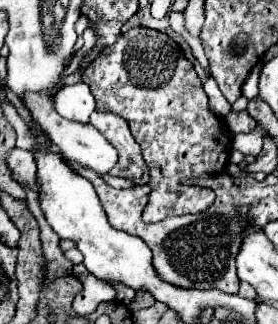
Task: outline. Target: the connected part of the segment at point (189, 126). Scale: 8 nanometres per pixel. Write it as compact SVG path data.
M131 28L85 68L81 82L89 84L97 110L121 114L127 120L133 138L143 150L143 160L151 174L151 193L143 212L145 222L201 214L213 204L213 190L184 185L180 180L185 176L219 174L229 158L231 138L225 122L209 110L203 84L191 62L167 34Z

